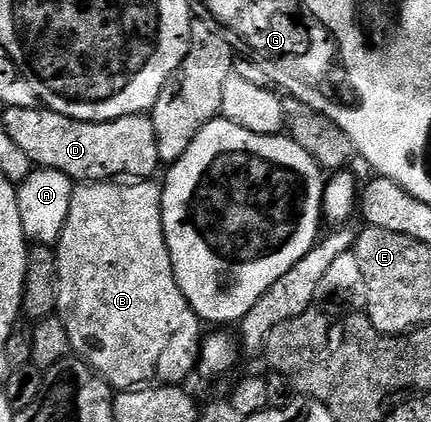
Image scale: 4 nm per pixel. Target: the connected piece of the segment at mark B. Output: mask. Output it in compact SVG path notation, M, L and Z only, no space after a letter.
M109 181L107 183L86 183L77 186L72 193L70 213L66 217L66 225L60 234L60 242L55 244L56 264L58 265L58 301L56 309L58 317L66 325L66 333L70 333L72 351L88 363L113 389L135 389L145 385L180 385L191 371L195 372L200 358L202 342L202 321L194 313L194 309L186 301L178 281L174 277L174 269L170 261L170 253L164 236L162 221L161 184L156 181Z

